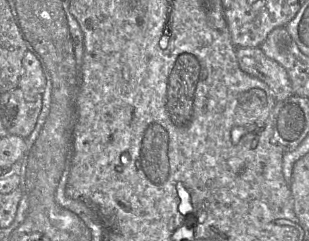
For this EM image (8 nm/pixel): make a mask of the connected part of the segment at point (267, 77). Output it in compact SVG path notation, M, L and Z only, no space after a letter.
M236 47L236 56L244 72L268 85L276 102L293 95L286 70L278 62L267 57L260 47Z

